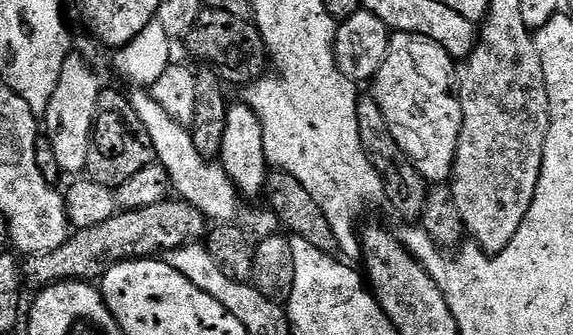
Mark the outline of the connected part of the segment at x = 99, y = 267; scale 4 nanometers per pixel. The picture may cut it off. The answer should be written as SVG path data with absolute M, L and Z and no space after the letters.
M168 199L147 207L117 211L98 226L76 230L63 243L63 247L32 254L28 258L29 277L37 287L59 281L93 283L104 277L107 270L120 261L153 259L181 245L200 242L206 233L207 218L194 205L180 199Z

